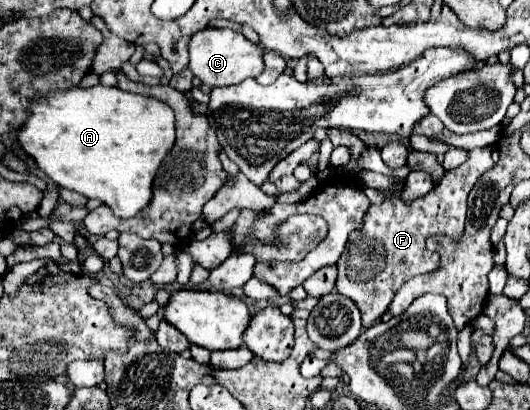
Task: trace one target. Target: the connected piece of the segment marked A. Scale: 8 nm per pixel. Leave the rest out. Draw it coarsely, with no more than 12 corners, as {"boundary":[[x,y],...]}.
{"boundary":[[115,86],[39,100],[17,134],[53,184],[125,220],[173,110]]}

